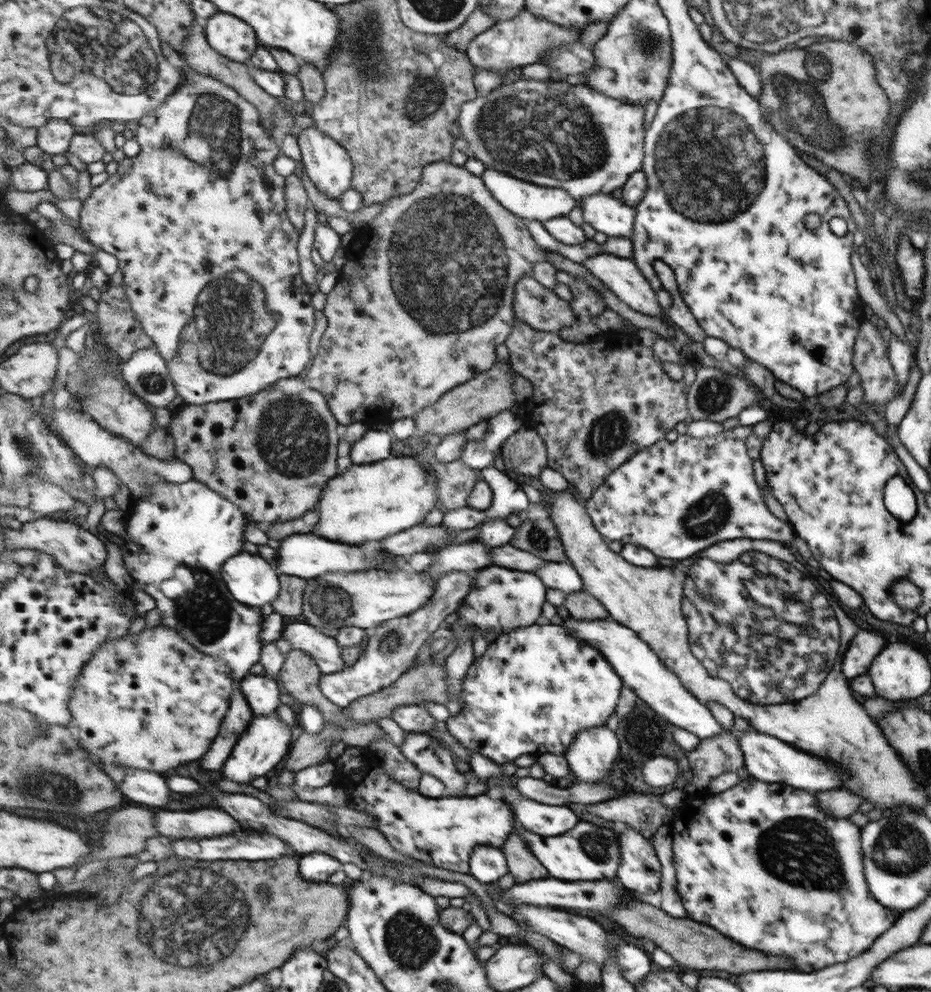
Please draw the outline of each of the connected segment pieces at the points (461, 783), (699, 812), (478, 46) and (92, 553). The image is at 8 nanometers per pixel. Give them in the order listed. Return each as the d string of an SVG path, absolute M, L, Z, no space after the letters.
M404 732L406 736L400 746L403 754L421 773L439 778L448 788L449 795L461 797L468 778L456 769L451 751L439 744L435 737L425 733Z
M748 777L723 792L713 793L708 798L687 797L681 806L675 808L675 813L667 825L669 836L672 838L671 848L677 894L687 914L686 918L714 928L745 948L758 949L759 952L773 956L784 956L799 972L813 972L823 966L830 967L832 964L847 962L854 956L861 955L898 918L898 914L883 908L880 902L871 896L870 890L867 890L867 884L863 880L865 872L861 862L860 828L845 818L833 818L826 815L820 809L814 793L793 788L785 783L771 783Z
M523 8L513 18L494 23L491 28L478 34L469 45L466 53L470 56L476 69L491 69L492 71L507 71L509 68L521 68L527 64L538 62L540 56L548 54L552 46L571 44L580 38L580 32L562 27L541 17L533 16Z
M49 516L24 523L21 530L8 528L5 542L9 550L37 549L40 552L46 552L67 570L79 574L89 574L96 568L102 568L107 560L107 548L105 548L103 538L93 534L88 528L77 522L51 519Z

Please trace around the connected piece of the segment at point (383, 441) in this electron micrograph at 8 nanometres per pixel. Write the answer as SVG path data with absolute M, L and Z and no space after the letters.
M368 430L351 446L351 461L353 464L362 465L388 459L393 452L393 440L391 432Z

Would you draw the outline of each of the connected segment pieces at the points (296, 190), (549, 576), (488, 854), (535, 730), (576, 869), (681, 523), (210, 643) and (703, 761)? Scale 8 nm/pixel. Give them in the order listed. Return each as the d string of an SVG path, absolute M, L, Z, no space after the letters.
M295 172L286 178L286 210L291 222L301 233L307 226L307 208L309 196L303 180Z
M545 562L534 573L543 580L547 588L557 589L564 594L583 590L582 582L577 571L569 562Z
M494 846L475 847L470 858L470 867L470 875L481 883L495 883L503 874L508 873L501 849Z
M546 621L541 624L533 624L531 626L523 626L521 628L515 628L513 632L507 634L501 634L496 636L496 639L489 643L487 649L479 658L475 658L472 661L471 668L467 672L467 678L463 679L463 700L464 708L460 710L460 713L455 716L449 717L446 721L448 732L457 740L460 741L465 749L470 752L482 754L485 758L492 760L495 765L501 766L503 763L511 763L515 758L521 756L521 754L564 754L569 744L573 742L574 736L577 732L591 727L598 727L605 725L605 720L609 718L609 714L613 712L613 708L618 706L618 700L622 694L622 679L617 673L611 669L611 665L603 659L603 654L597 651L597 648L591 647L571 637L567 630L563 629L560 625L547 623Z
M516 819L512 822L511 834L517 833L529 847L529 852L545 866L549 877L569 882L589 880L612 880L620 863L620 852L613 829L599 827L579 820L571 830L557 836L539 836L520 828Z
M729 430L699 439L683 434L674 441L658 440L631 455L623 468L611 471L611 476L607 475L605 482L595 488L595 496L583 501L586 512L602 536L622 545L639 545L655 553L656 557L669 560L689 558L713 543L733 538L791 542L793 530L789 523L775 518L761 500L751 474L751 458L743 443L743 440L731 437Z
M195 478L184 483L157 481L148 495L132 499L126 513L129 520L126 533L121 537L122 560L133 580L155 600L161 624L179 630L195 649L225 661L233 680L242 681L250 675L251 666L259 663L266 654L261 640L265 616L261 607L247 606L234 597L222 577L222 568L230 558L244 551L246 530L251 520L238 504Z
M731 733L701 739L697 748L687 754L687 760L693 768L693 780L685 788L687 794L706 788L709 778L743 768L742 752Z

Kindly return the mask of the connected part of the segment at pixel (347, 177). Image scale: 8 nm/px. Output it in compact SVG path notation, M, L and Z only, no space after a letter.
M315 126L304 128L298 137L304 166L314 187L330 199L340 198L351 190L354 180L354 162L347 149Z

